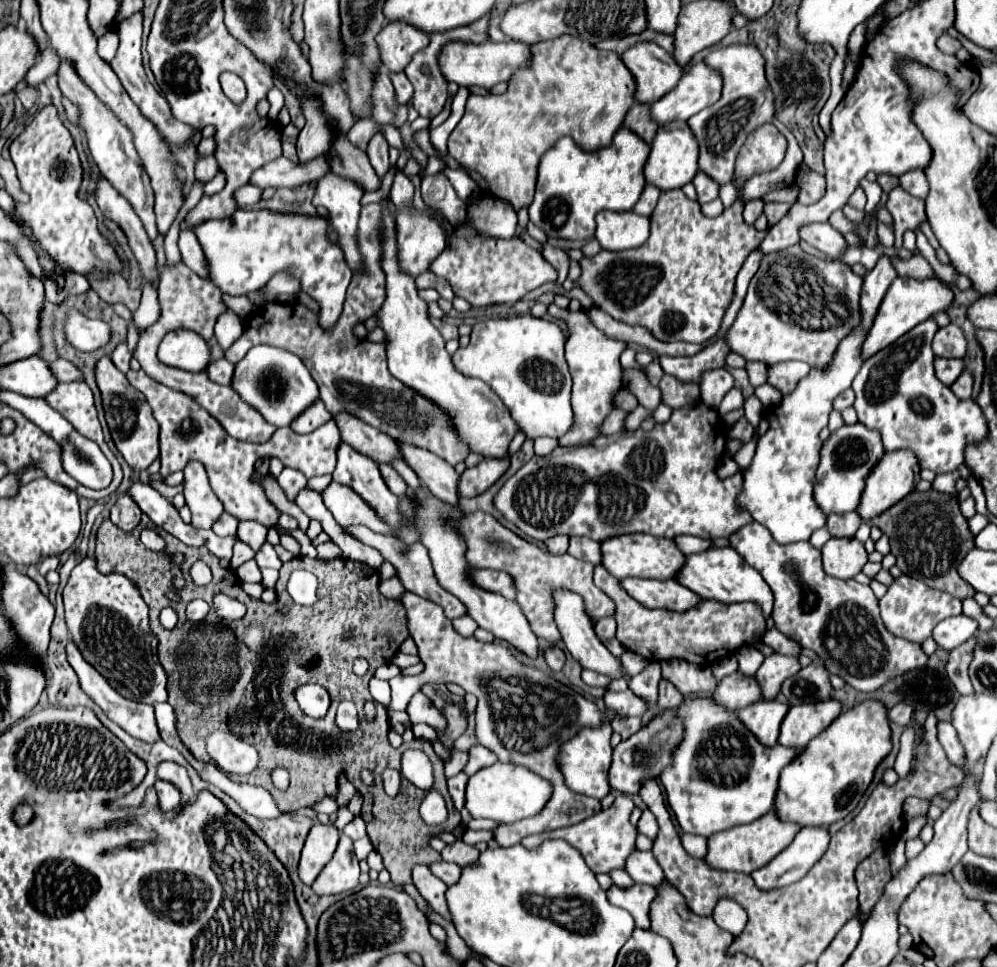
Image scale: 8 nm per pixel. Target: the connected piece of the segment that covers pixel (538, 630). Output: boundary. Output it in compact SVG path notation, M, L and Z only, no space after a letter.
M480 511L472 515L464 515L464 537L468 539L468 561L472 563L472 567L498 569L514 577L516 587L518 587L516 601L520 603L536 637L546 639L550 643L560 641L560 631L552 619L552 591L560 587L568 587L576 591L578 595L582 595L586 613L594 617L594 621L606 615L614 615L612 601L592 581L592 571L594 571L592 563L574 559L568 553L548 555L548 551L542 551L534 543L524 541L522 537L518 537L516 533L500 525L494 517L480 513Z

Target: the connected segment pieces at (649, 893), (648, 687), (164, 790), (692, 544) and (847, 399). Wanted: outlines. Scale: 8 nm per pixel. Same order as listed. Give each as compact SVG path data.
M634 885L630 889L612 887L606 891L608 901L620 909L626 909L640 929L650 929L650 905L656 899L658 891L648 885Z
M650 661L648 665L628 681L628 689L646 699L648 709L656 705L656 695L658 695L658 685L662 679L660 662Z
M156 781L156 785L154 785L154 789L156 789L156 793L158 793L158 807L164 811L164 813L168 813L168 811L172 811L176 805L178 805L178 801L180 801L180 791L176 791L176 787L172 787L172 783L164 783L164 781Z
M678 535L678 537L674 537L674 543L676 543L676 547L678 547L684 555L690 555L690 553L696 553L696 551L710 549L710 541L704 541L704 539L700 539L700 537Z
M848 389L848 391L844 391L842 395L838 395L838 397L836 397L834 409L836 409L836 411L844 411L846 407L852 407L852 403L854 403L854 391L852 391L852 389Z

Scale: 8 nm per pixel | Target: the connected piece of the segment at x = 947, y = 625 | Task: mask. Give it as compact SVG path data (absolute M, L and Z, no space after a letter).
M956 615L956 617L948 617L944 621L940 621L932 633L932 637L936 639L936 643L950 651L958 645L962 645L966 639L970 639L974 633L978 631L978 623L972 617Z

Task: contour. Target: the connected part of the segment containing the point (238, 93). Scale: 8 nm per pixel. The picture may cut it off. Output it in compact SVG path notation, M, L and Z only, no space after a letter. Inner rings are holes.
M224 72L220 76L220 84L223 90L231 90L229 96L232 100L236 100L236 103L241 103L246 98L246 87L244 82L232 72Z

